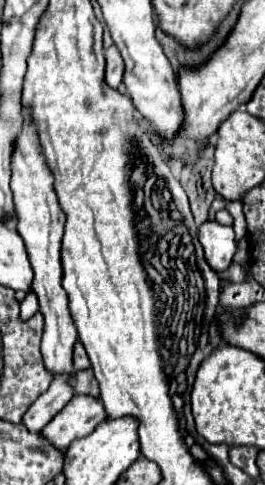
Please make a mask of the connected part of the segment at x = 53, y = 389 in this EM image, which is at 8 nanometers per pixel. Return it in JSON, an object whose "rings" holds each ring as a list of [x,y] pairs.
{"rings":[[[62,375],[54,377],[48,391],[42,393],[36,399],[36,403],[24,413],[22,423],[32,433],[42,431],[42,427],[48,425],[54,419],[54,415],[72,399],[72,395],[74,395],[74,391],[72,391],[68,377],[62,377]]]}

